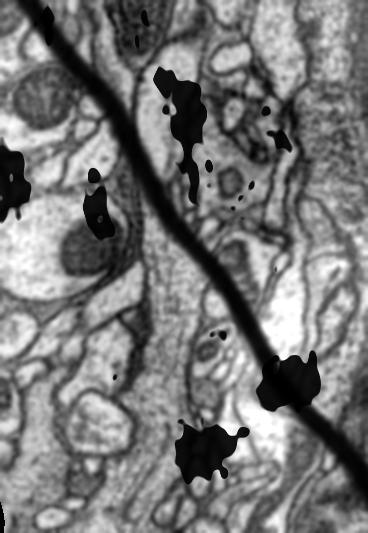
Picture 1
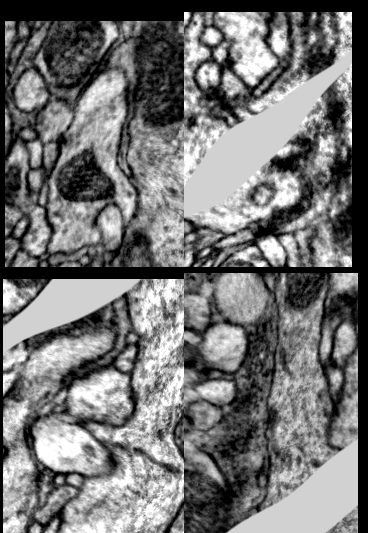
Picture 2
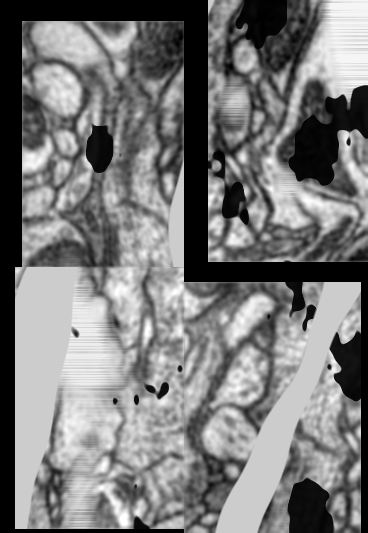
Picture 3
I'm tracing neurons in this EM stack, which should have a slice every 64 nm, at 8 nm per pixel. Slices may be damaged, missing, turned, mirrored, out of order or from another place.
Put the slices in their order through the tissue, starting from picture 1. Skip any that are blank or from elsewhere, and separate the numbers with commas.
1, 3, 2

